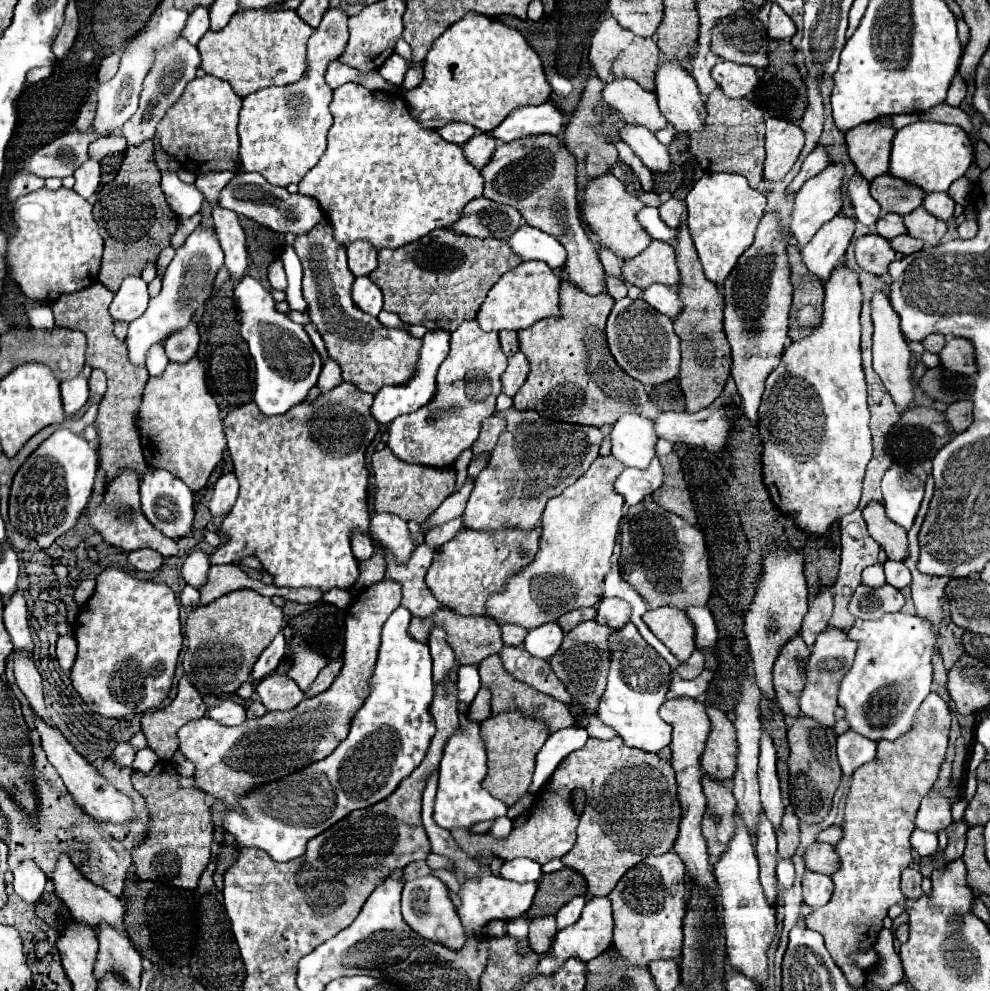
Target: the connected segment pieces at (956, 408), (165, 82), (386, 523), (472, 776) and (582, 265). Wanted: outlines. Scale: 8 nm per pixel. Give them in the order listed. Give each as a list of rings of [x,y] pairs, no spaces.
[[[963,400],[963,402],[955,402],[949,406],[949,410],[945,412],[947,420],[953,428],[953,432],[965,432],[967,426],[973,422],[973,402],[971,400]]]
[[[179,38],[179,40],[167,44],[163,50],[157,52],[155,64],[143,80],[139,108],[123,124],[123,130],[121,130],[123,138],[127,140],[127,148],[137,146],[137,144],[154,137],[154,130],[156,130],[159,120],[165,116],[167,108],[171,108],[171,104],[175,104],[179,100],[179,96],[183,94],[187,82],[191,82],[195,78],[195,72],[197,72],[199,64],[201,64],[201,56],[197,52],[197,46],[189,44],[185,38]]]
[[[375,514],[371,518],[371,534],[377,542],[387,546],[399,562],[405,562],[415,550],[407,522],[395,514]]]
[[[467,720],[465,728],[457,728],[455,734],[451,734],[451,738],[447,740],[443,758],[441,758],[441,778],[439,778],[435,810],[433,810],[435,824],[445,830],[453,830],[453,828],[471,826],[475,822],[495,818],[495,824],[489,832],[495,838],[505,838],[513,828],[511,820],[505,816],[507,806],[501,804],[497,798],[489,796],[489,792],[481,788],[481,782],[485,780],[485,776],[487,776],[487,756],[485,756],[481,726],[479,722]]]
[[[539,134],[539,136],[525,136],[525,138],[517,138],[513,142],[501,142],[491,158],[491,162],[481,170],[483,178],[485,178],[485,198],[491,198],[499,204],[509,204],[513,208],[517,208],[521,212],[521,216],[527,220],[529,226],[535,226],[551,236],[555,236],[557,240],[561,240],[561,244],[567,248],[567,264],[565,270],[567,278],[581,288],[587,294],[599,296],[601,292],[607,292],[607,282],[605,282],[605,270],[603,264],[599,260],[599,254],[595,250],[595,246],[589,240],[587,230],[581,226],[579,220],[579,212],[577,212],[577,170],[575,170],[575,156],[567,150],[565,142],[559,136],[553,134]]]

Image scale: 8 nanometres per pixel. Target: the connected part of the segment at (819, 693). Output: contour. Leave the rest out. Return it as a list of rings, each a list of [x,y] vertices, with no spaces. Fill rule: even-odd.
[[[827,628],[825,632],[821,632],[817,636],[815,646],[811,648],[811,658],[807,662],[807,684],[799,696],[799,706],[805,716],[817,720],[819,724],[823,724],[827,728],[835,726],[833,710],[837,706],[837,690],[839,690],[843,676],[847,674],[847,670],[851,668],[851,664],[855,660],[857,646],[859,644],[855,640],[851,640],[841,628]]]

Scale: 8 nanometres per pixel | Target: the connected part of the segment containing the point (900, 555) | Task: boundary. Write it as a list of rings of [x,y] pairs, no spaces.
[[[871,502],[863,510],[863,518],[867,522],[869,534],[881,544],[881,548],[887,552],[889,560],[903,562],[909,556],[907,548],[907,532],[895,524],[891,518],[887,518],[885,508],[877,502]]]

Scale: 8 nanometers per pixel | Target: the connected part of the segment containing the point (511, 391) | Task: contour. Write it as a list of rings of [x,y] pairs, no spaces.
[[[517,350],[513,356],[509,356],[509,366],[501,378],[503,392],[513,398],[519,392],[519,388],[525,384],[529,372],[531,372],[531,366],[527,356],[521,350]]]

